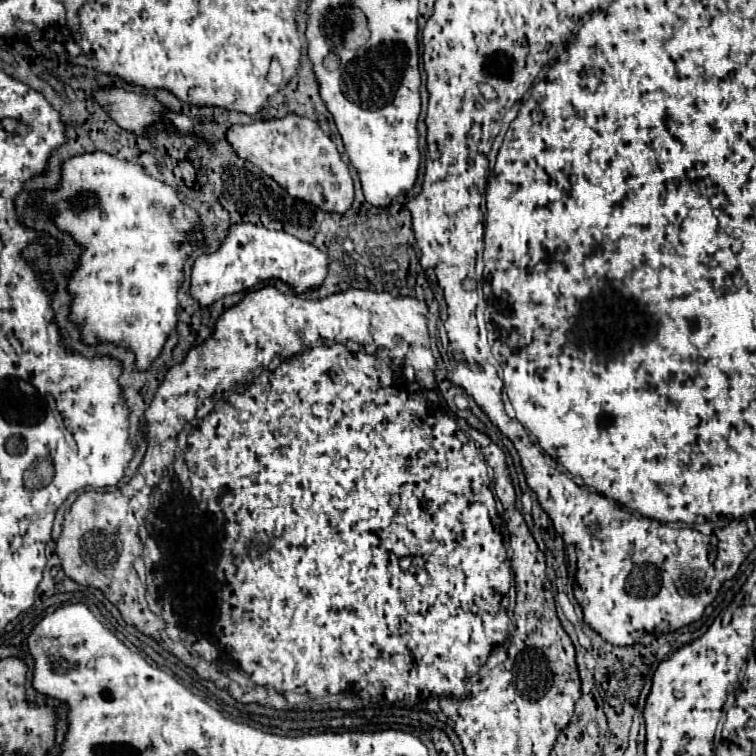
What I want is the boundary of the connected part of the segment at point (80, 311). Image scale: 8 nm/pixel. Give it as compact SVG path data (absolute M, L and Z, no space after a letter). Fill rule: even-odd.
M106 152L80 154L66 160L60 188L56 192L44 192L44 198L56 210L56 226L68 230L76 242L84 246L80 266L70 278L70 292L76 294L72 304L72 320L80 324L82 340L86 344L116 342L128 346L136 354L136 366L146 370L150 362L162 352L166 338L170 332L174 332L174 324L178 322L176 292L182 284L184 260L194 250L194 246L184 244L184 232L190 232L198 222L196 210L182 204L174 188L146 176L140 166L118 160ZM82 190L92 190L102 200L102 208L74 214L68 206L68 200Z

